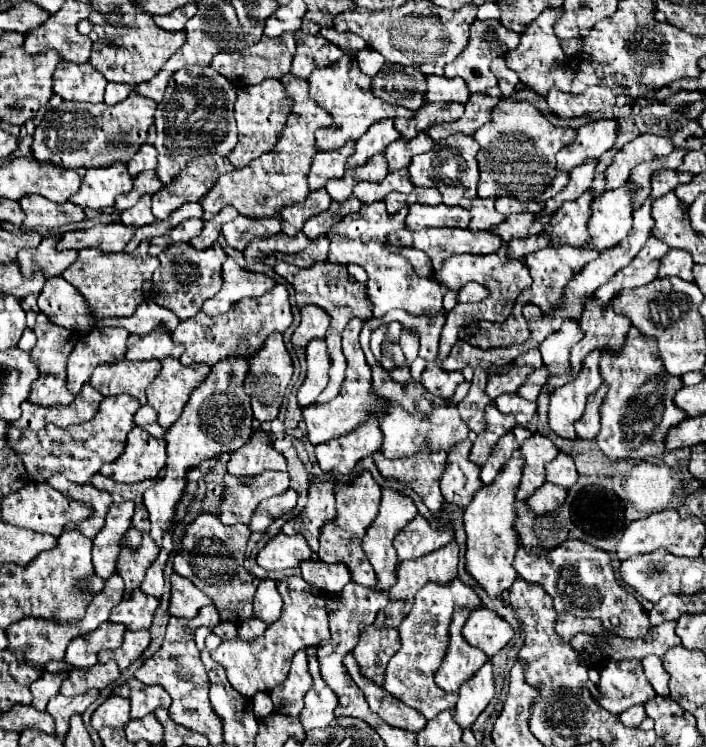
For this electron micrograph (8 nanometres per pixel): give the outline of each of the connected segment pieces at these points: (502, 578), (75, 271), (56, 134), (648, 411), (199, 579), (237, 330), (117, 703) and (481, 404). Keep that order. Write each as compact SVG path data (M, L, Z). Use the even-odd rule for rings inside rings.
M510 458L504 470L496 476L490 486L484 486L476 492L474 500L464 510L464 530L466 530L466 572L488 592L488 596L496 598L506 592L516 580L516 570L512 566L518 536L514 532L516 518L516 486L522 476L522 458Z
M150 241L142 242L136 249L136 254L116 252L116 254L102 254L96 248L84 248L78 252L78 258L68 270L64 270L62 278L72 282L76 290L86 298L90 308L98 318L120 318L132 316L134 310L148 300L152 290L152 272L158 268L158 258L147 256ZM138 255L141 255L138 256Z
M132 92L124 102L116 106L108 104L86 104L70 102L70 108L60 108L44 118L34 132L34 158L40 162L52 162L68 170L78 168L100 168L112 166L116 162L126 164L136 150L146 142L152 118L156 112L156 102Z
M632 328L626 336L624 350L618 356L612 356L610 352L602 354L600 376L608 382L610 390L600 408L602 430L596 436L598 448L610 460L646 460L662 456L668 430L682 422L686 414L672 402L674 394L668 394L670 374L660 362L656 338L642 336L636 328Z
M200 514L192 524L186 526L182 538L182 548L174 558L174 572L192 580L206 596L216 604L220 618L240 626L252 616L252 598L254 598L254 576L244 568L246 542L250 538L250 528L244 524L224 526L218 516Z
M276 284L268 294L260 298L248 298L238 302L230 312L220 316L208 316L204 312L198 312L186 322L180 322L178 328L172 334L172 340L176 344L184 344L184 354L180 362L184 366L190 364L206 364L214 366L220 362L220 358L228 358L228 354L244 354L244 358L252 358L256 350L264 344L264 338L272 332L284 332L292 324L292 312L288 302L288 290L282 284Z
M112 694L104 704L100 704L92 714L92 728L100 730L104 726L124 728L130 720L130 702Z
M478 368L474 370L474 380L472 380L472 386L470 386L470 392L468 396L458 402L458 412L460 416L466 420L466 424L470 426L470 430L476 434L482 433L485 429L484 422L484 408L488 406L488 402L492 402L484 390L484 384L488 382L486 378L486 370Z

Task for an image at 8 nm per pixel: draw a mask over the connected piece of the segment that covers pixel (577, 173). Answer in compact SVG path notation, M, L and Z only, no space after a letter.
M590 160L582 166L578 166L576 170L570 172L570 182L566 188L562 188L554 198L550 198L546 204L544 204L544 210L540 212L540 216L546 216L546 214L554 214L564 202L568 200L576 200L580 194L584 194L592 180L594 180L594 172L596 172L596 160Z

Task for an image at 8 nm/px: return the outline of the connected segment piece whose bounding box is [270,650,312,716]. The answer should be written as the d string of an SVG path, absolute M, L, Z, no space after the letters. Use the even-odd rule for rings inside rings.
M300 650L292 660L288 678L270 692L274 712L284 716L298 716L304 708L304 696L310 688L312 688L312 676L308 672L306 652Z

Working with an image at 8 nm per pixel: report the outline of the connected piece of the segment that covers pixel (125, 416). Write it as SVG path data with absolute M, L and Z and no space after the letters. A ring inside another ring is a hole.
M120 394L104 398L98 414L90 422L78 426L58 428L46 424L38 432L22 432L8 422L8 442L12 450L22 458L24 468L28 470L28 478L32 482L48 482L52 474L64 474L70 482L86 484L100 470L102 464L120 458L126 446L126 436L136 426L134 414L138 408L140 402L136 402L136 398Z

